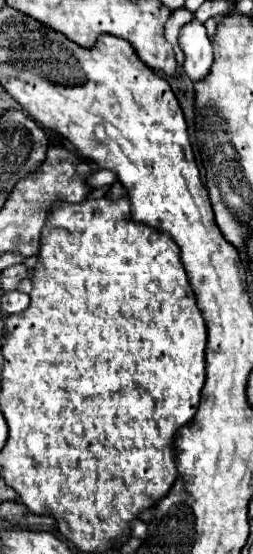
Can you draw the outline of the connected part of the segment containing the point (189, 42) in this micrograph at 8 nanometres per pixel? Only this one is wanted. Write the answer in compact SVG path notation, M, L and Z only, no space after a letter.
M197 20L185 24L181 28L179 46L185 52L185 72L193 82L207 78L213 66L213 46L207 38L205 26Z

